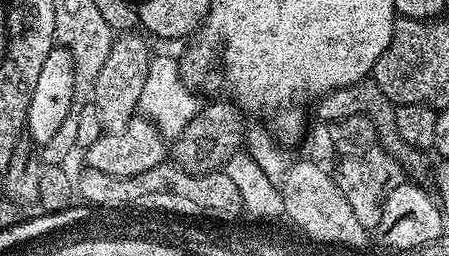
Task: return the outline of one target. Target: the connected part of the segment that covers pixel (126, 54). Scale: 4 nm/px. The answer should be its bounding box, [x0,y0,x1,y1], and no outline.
[90,34,153,132]

